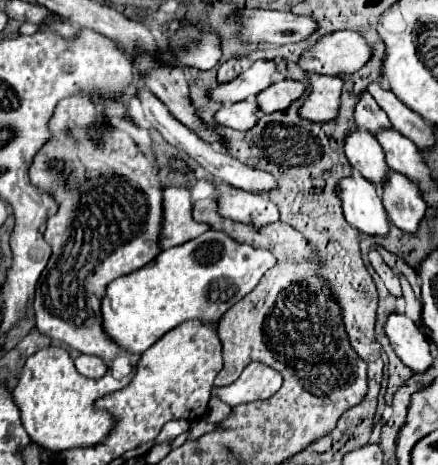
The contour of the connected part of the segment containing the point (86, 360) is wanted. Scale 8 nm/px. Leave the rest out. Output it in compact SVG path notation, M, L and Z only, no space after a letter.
M79 355L75 359L75 367L81 375L93 377L93 379L99 379L107 373L107 363L95 355Z

